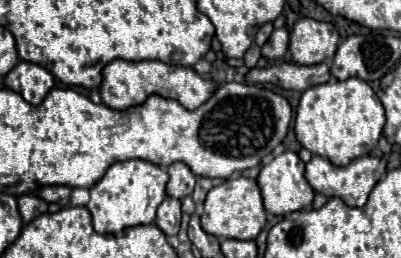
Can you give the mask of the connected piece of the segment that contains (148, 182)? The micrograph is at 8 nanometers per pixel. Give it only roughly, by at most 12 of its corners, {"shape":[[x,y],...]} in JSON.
{"shape":[[114,162],[90,188],[98,234],[152,224],[168,174]]}

